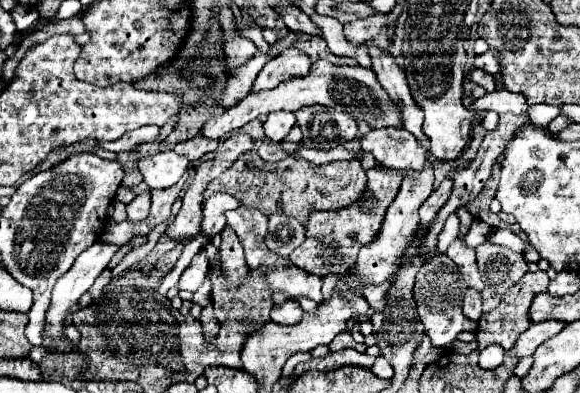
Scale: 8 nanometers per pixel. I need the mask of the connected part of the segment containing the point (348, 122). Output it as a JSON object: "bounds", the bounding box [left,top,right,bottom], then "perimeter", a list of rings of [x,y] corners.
{"bounds":[295,105,357,151],"perimeter":[[[311,105],[295,113],[297,125],[303,131],[301,145],[307,149],[329,151],[337,145],[357,137],[357,123],[351,115],[327,109],[325,105]]]}

